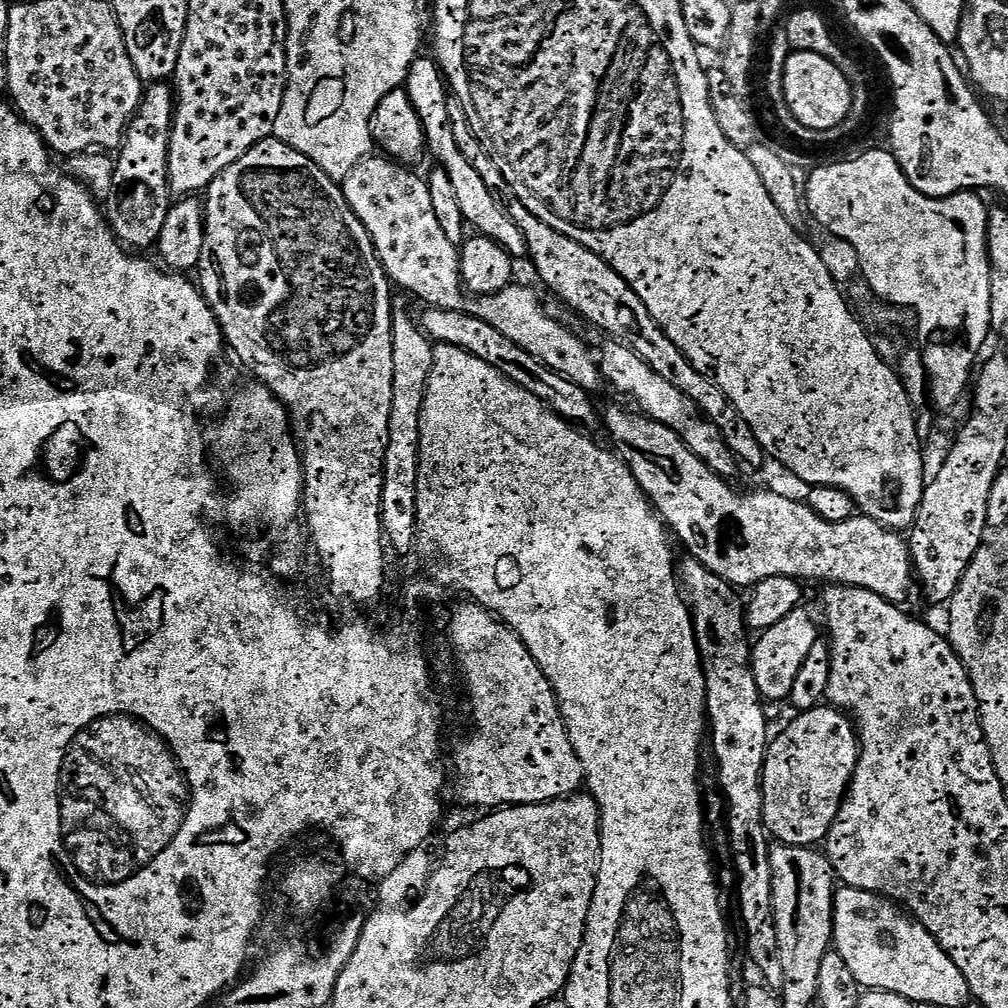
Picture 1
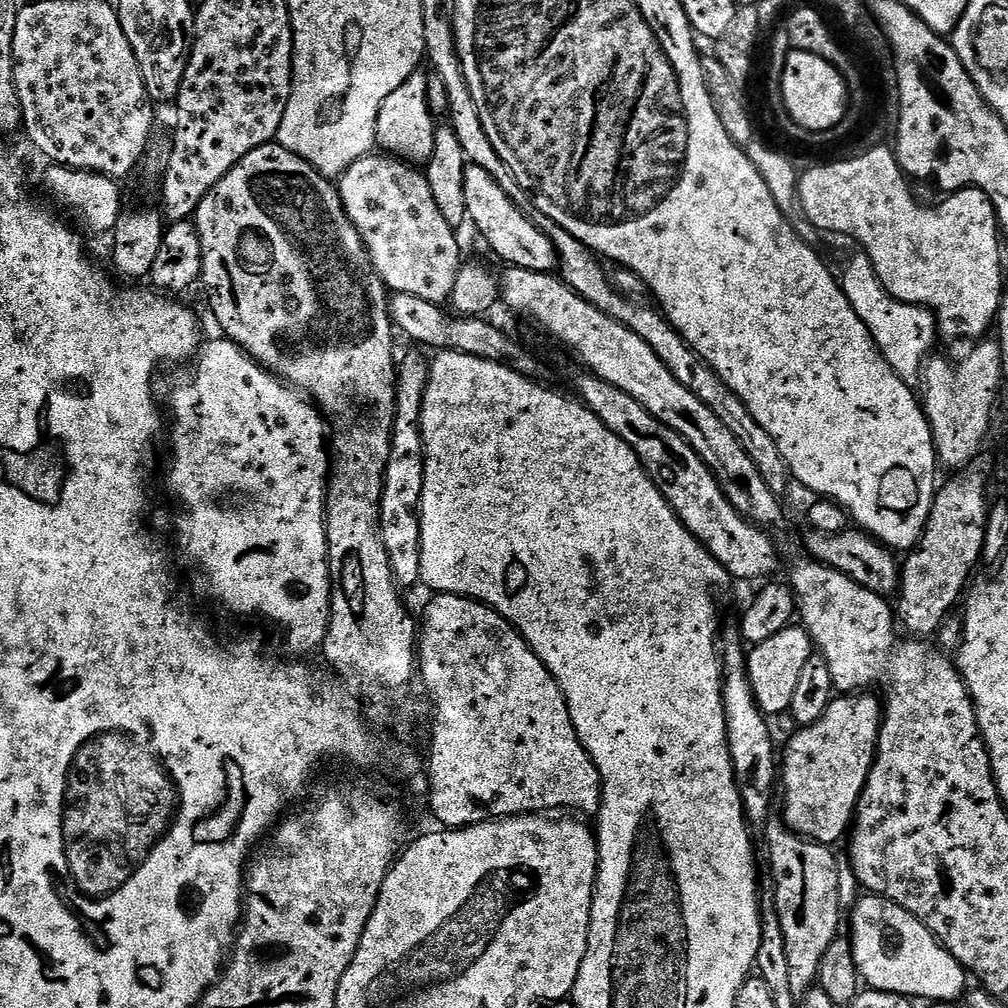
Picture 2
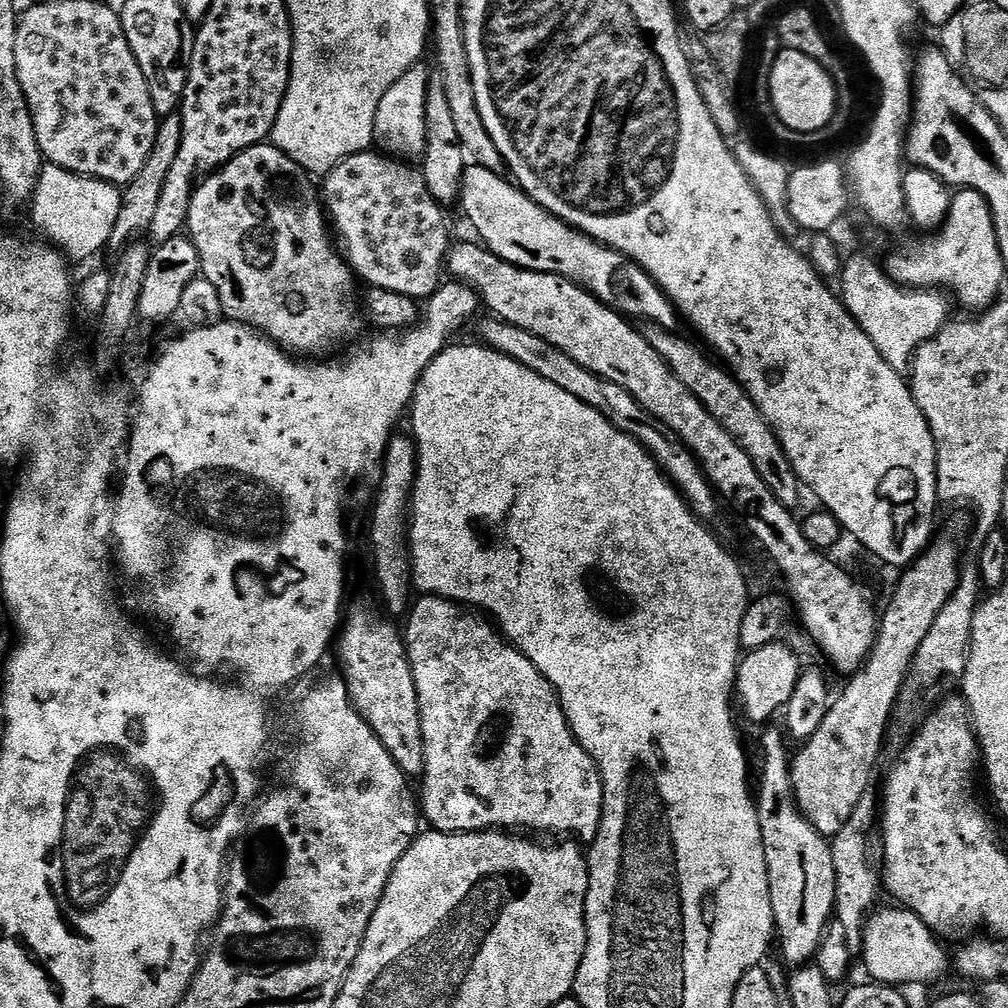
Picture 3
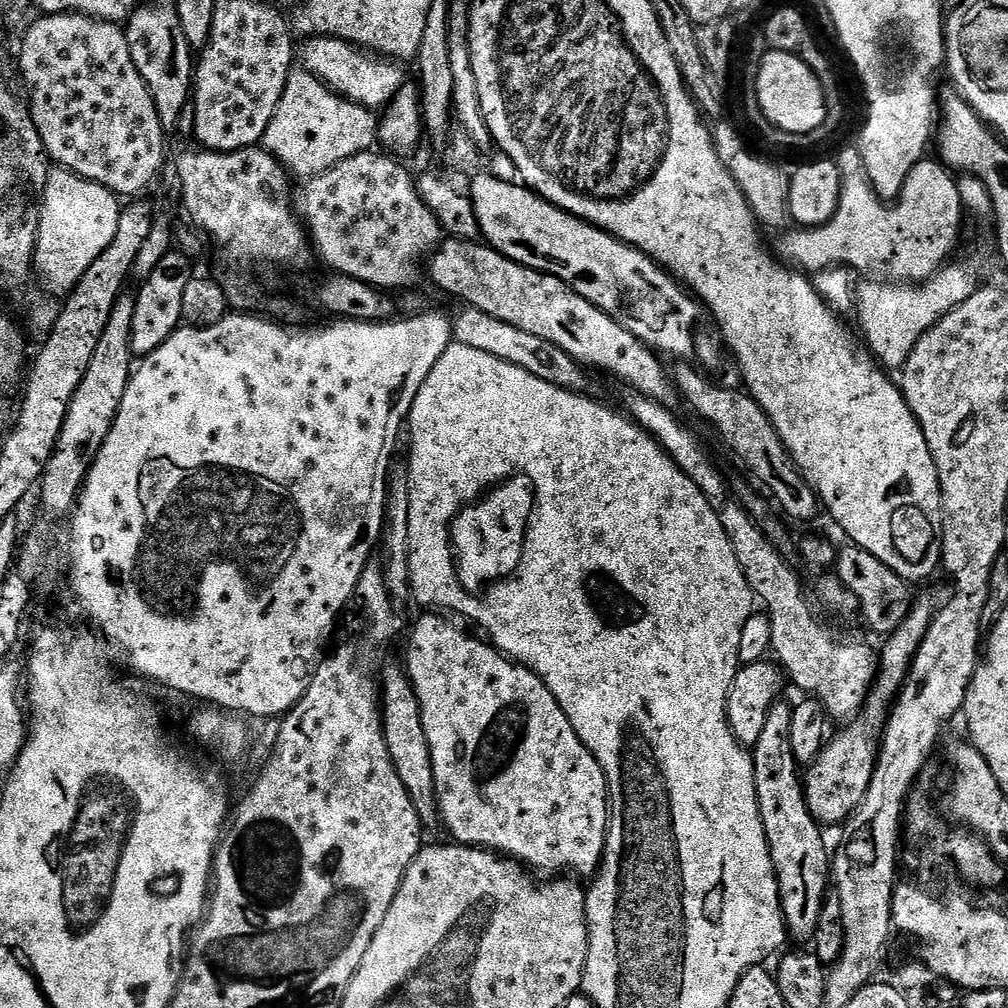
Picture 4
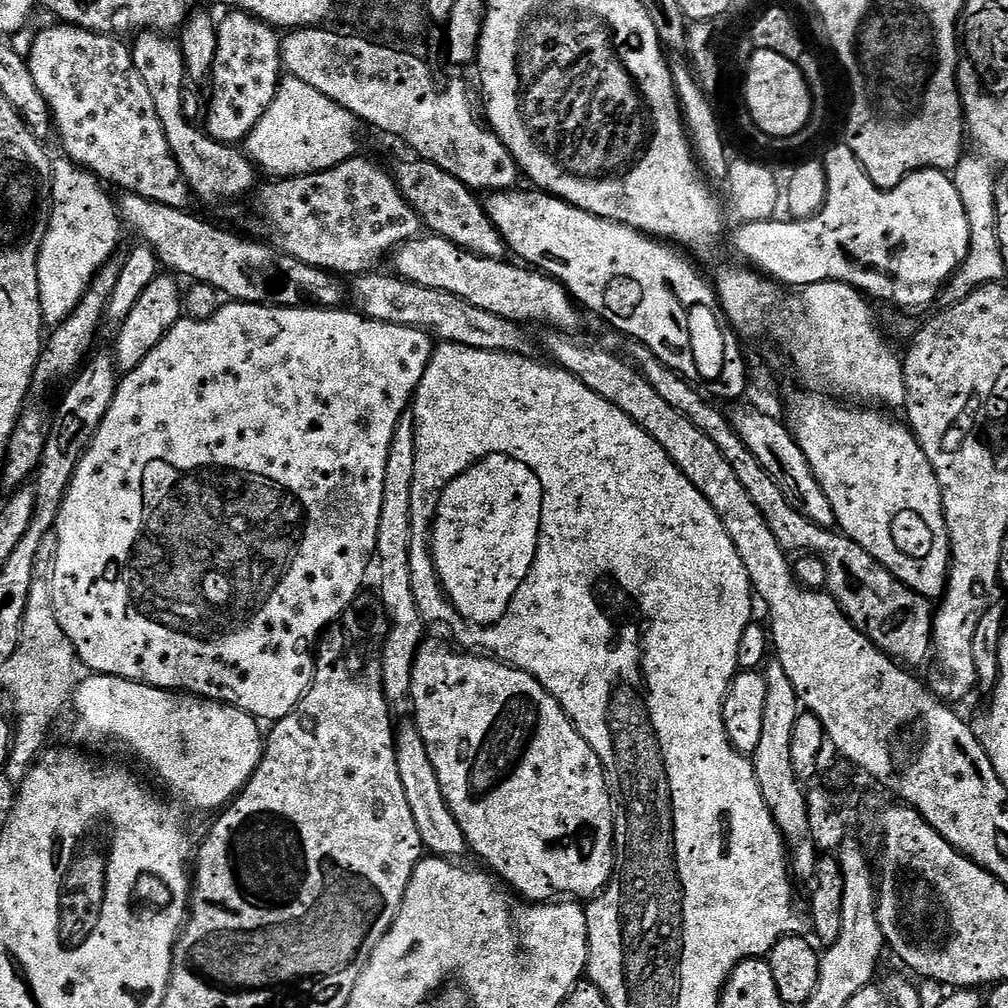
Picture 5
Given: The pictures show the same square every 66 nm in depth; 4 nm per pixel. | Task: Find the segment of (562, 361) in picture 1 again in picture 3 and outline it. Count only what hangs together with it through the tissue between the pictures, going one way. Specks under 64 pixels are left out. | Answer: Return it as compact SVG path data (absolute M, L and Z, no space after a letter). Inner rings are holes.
M369 150L359 152L350 158L346 158L336 168L333 168L327 176L322 180L322 203L326 209L326 215L330 221L331 227L334 229L335 239L338 241L338 247L345 260L348 261L348 267L361 281L365 280L365 285L373 288L381 288L382 290L394 290L394 294L406 294L412 300L417 302L427 301L429 296L432 296L437 288L442 283L442 269L446 264L446 257L450 247L450 239L448 240L448 224L444 221L441 205L436 203L436 199L430 194L430 190L424 181L423 171L416 172L411 163L401 162L388 155L383 155L379 151Z

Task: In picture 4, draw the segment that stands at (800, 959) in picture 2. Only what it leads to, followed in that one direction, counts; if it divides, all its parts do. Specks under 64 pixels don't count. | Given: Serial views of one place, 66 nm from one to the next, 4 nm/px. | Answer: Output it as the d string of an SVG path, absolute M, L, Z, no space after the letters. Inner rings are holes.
M778 702L766 714L766 727L763 728L758 742L751 749L754 762L754 786L758 794L758 810L762 814L762 826L766 830L772 861L776 875L780 877L780 905L784 910L784 923L791 939L811 941L816 935L816 927L822 914L825 896L830 892L830 848L824 845L821 825L810 814L810 806L804 797L804 781L801 765L794 758L790 747L790 718L793 705Z

